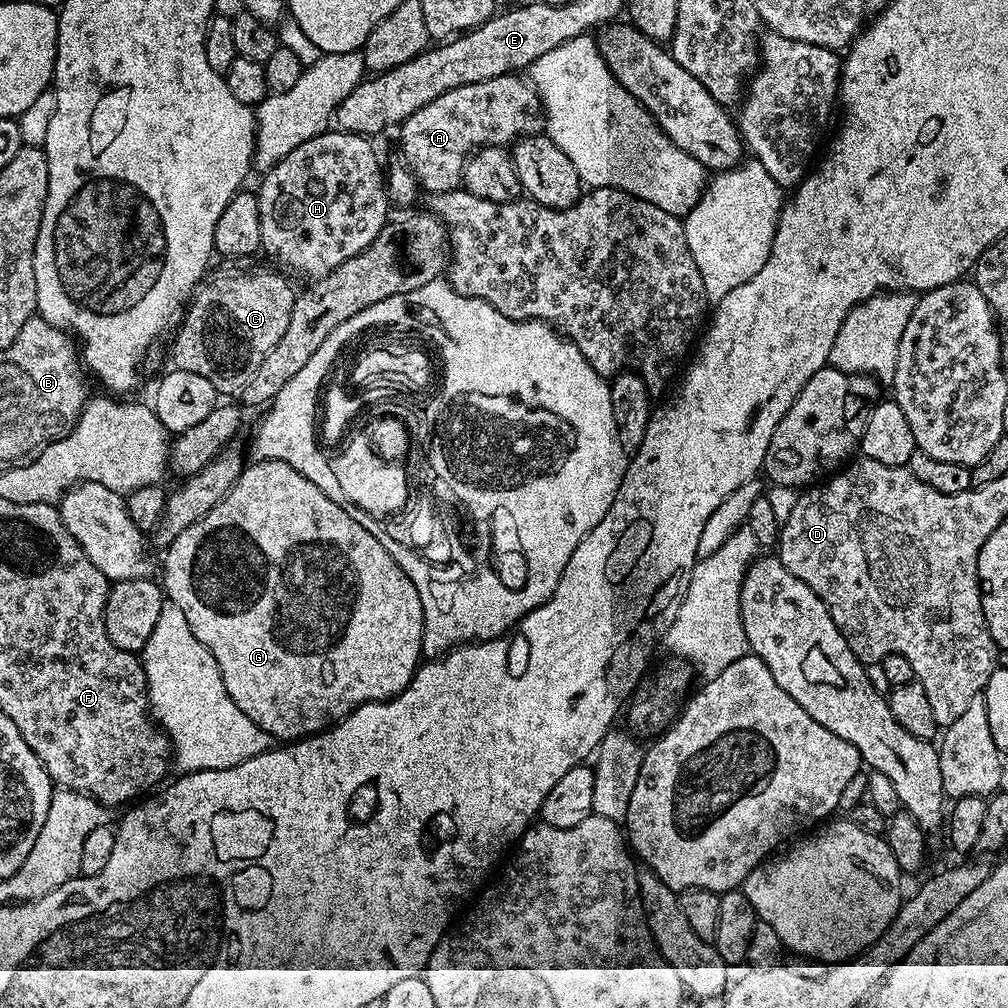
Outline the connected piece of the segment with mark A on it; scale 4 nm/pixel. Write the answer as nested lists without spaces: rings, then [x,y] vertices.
[[[516,74],[495,76],[486,82],[474,82],[466,86],[458,86],[454,90],[446,90],[434,102],[414,110],[399,125],[400,152],[403,163],[416,177],[421,189],[432,188],[436,192],[452,192],[461,187],[464,179],[464,163],[477,148],[485,146],[508,146],[521,134],[536,134],[545,127],[546,121],[542,115],[540,96],[527,79]]]

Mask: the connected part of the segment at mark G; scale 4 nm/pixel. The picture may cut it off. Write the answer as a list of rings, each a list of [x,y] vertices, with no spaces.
[[[256,460],[249,463],[226,498],[222,498],[222,502],[218,502],[218,506],[214,506],[206,518],[182,530],[182,534],[178,534],[178,538],[174,538],[174,542],[168,545],[163,556],[162,588],[167,599],[176,604],[182,614],[186,614],[186,622],[190,622],[190,630],[194,630],[194,638],[198,638],[198,642],[202,642],[202,646],[214,654],[222,682],[238,710],[242,710],[245,716],[277,741],[295,742],[303,740],[305,736],[315,736],[317,732],[323,732],[325,728],[345,720],[354,709],[364,704],[397,696],[406,690],[412,675],[422,663],[424,611],[422,598],[414,582],[410,582],[402,566],[394,562],[386,546],[374,538],[371,527],[354,522],[354,518],[350,518],[350,514],[338,506],[338,502],[326,498],[326,494],[322,494],[322,490],[318,490],[310,478],[294,470],[294,466],[286,466],[286,462]]]

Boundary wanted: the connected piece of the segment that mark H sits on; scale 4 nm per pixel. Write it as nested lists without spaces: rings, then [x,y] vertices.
[[[332,131],[320,132],[314,138],[302,142],[302,146],[290,150],[286,158],[263,173],[264,181],[256,192],[263,255],[277,260],[281,269],[289,268],[284,270],[293,277],[305,276],[305,281],[308,282],[320,280],[342,266],[342,262],[366,250],[366,246],[370,246],[370,242],[378,238],[378,234],[390,220],[386,172],[383,167],[380,169],[380,160],[372,149],[373,141],[367,136],[361,136],[359,132]]]

